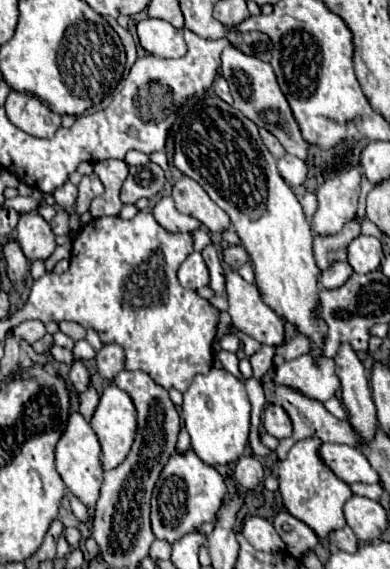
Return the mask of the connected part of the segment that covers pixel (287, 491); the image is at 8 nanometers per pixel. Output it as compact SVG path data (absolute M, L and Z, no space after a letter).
M306 438L306 440L296 442L284 460L276 460L272 464L270 472L278 480L278 486L280 486L278 490L282 494L286 510L294 518L308 522L308 526L312 526L312 530L316 530L320 544L328 548L330 546L328 534L332 534L332 530L342 530L346 526L342 508L344 508L346 500L352 496L352 490L346 482L338 480L328 466L324 466L324 462L318 456L320 444L322 442L318 438Z

